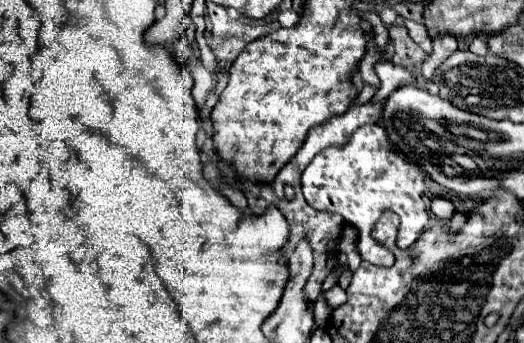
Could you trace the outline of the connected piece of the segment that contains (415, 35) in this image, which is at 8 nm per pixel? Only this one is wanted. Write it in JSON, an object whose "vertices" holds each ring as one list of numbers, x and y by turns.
{"vertices":[[406,19,404,25,406,25,410,37,412,37,422,49,432,49,432,39,426,35,426,27,424,27,424,23,416,23,416,21]]}

